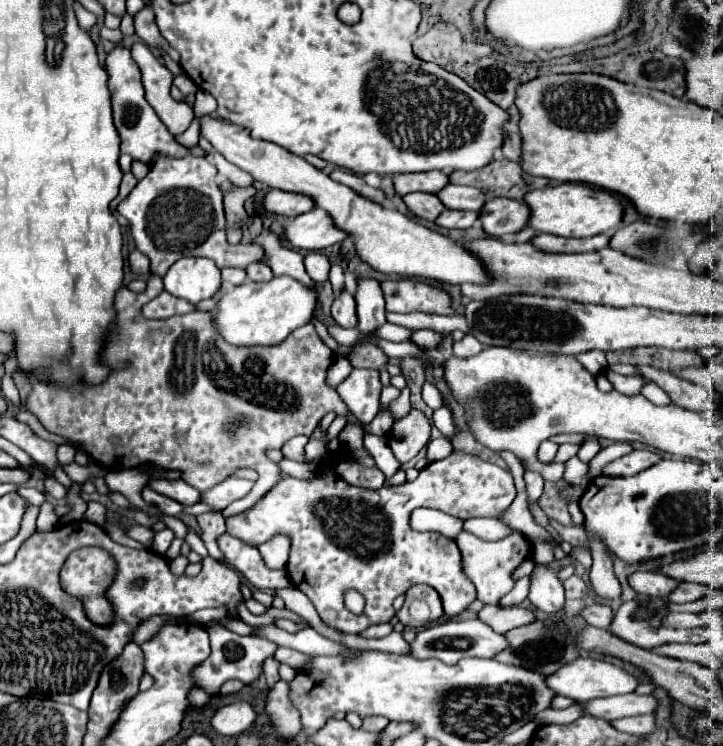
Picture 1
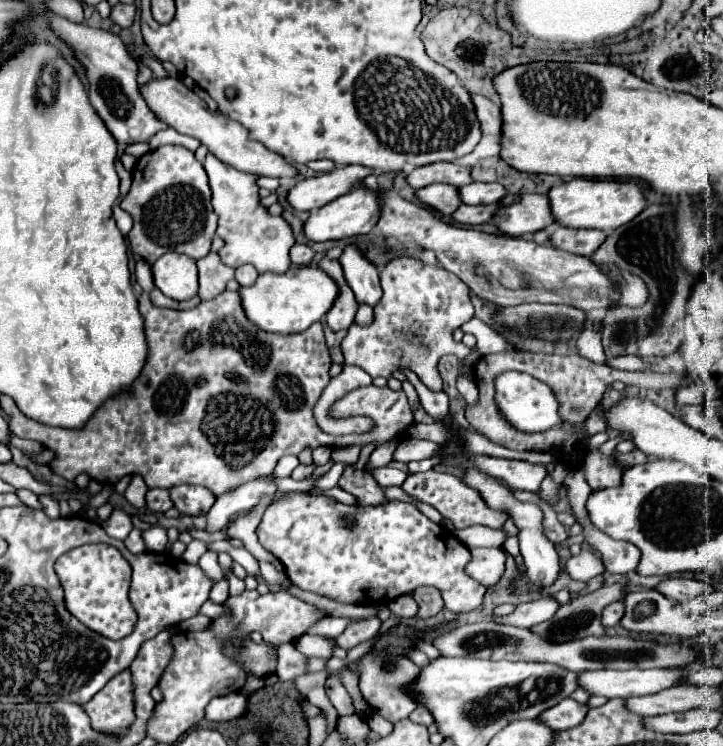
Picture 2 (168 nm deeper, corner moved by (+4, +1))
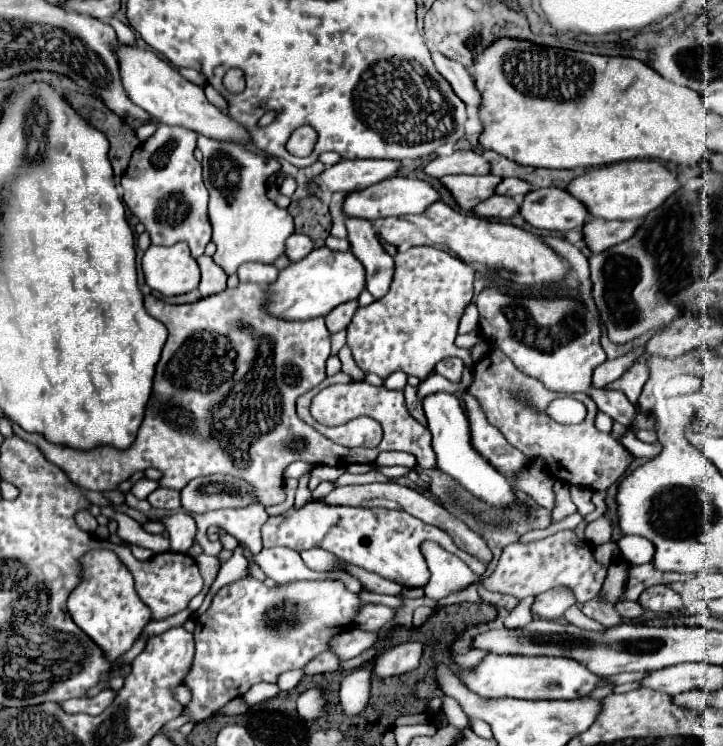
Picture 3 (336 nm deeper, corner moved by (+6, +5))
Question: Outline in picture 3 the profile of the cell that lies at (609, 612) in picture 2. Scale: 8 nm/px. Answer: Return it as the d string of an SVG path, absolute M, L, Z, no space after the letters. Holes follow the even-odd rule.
M622 601L620 605L616 605L616 611L620 617L632 617L632 619L646 613L646 609L638 601Z

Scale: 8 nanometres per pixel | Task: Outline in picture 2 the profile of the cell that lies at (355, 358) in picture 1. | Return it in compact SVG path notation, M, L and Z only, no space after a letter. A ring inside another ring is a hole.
M396 257L380 271L380 285L384 295L380 303L374 307L374 323L368 327L352 325L340 345L344 353L344 365L358 365L370 377L386 377L386 379L390 379L392 373L398 371L400 367L408 367L420 377L420 381L430 391L440 391L442 379L438 377L438 369L436 369L438 359L448 353L456 357L466 357L470 353L466 345L454 343L452 339L452 331L474 317L474 307L466 283L462 283L454 273L448 273L442 267L426 265L412 257Z

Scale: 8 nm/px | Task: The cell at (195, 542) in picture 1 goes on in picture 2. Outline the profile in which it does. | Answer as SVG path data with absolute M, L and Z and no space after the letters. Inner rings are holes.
M206 551L200 558L198 565L215 583L224 576L222 569L218 565L218 554L213 551Z

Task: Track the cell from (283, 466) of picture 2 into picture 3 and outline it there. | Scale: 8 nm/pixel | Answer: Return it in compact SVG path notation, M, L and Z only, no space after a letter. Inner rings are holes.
M296 461L296 463L292 463L292 465L286 469L286 477L300 479L302 475L310 473L312 469L314 469L314 465L310 465L310 463L302 463L302 461Z

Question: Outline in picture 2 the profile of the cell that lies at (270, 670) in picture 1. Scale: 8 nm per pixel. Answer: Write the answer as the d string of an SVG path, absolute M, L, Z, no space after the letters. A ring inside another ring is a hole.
M282 643L278 647L278 657L282 659L276 663L276 675L280 681L292 681L296 675L306 673L306 657L298 653L292 643Z

